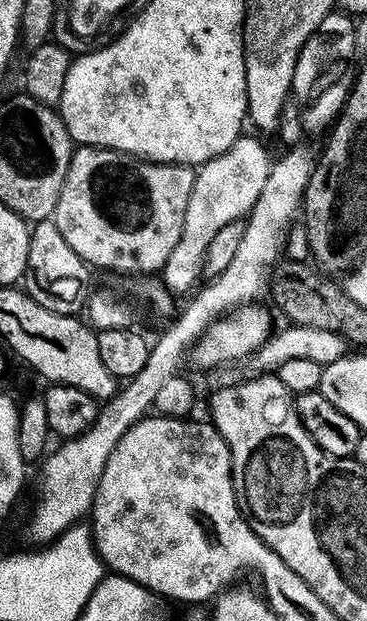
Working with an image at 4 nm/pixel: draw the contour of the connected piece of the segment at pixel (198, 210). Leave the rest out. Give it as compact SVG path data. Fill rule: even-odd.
M246 133L227 151L220 153L220 157L197 168L192 197L188 197L188 209L184 213L184 233L180 233L172 257L168 257L160 272L160 278L170 292L195 290L197 279L202 275L202 258L206 256L208 245L212 245L212 237L216 237L224 225L249 216L260 197L260 189L264 189L264 181L268 181L271 162L272 155L266 152L265 145Z

